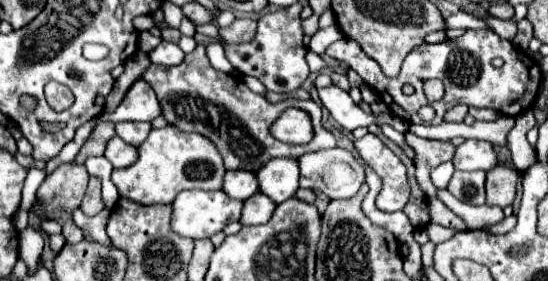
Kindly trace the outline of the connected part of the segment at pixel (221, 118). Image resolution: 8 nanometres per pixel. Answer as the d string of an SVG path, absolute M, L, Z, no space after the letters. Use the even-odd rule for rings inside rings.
M196 45L196 49L192 53L188 53L186 59L176 67L150 65L142 77L156 91L160 107L162 107L162 115L166 117L166 121L170 125L178 127L180 131L206 135L206 139L210 139L218 147L226 169L246 169L246 171L256 173L264 163L268 163L270 159L276 159L276 157L298 159L300 155L310 153L310 151L322 151L322 149L336 147L334 135L322 127L320 105L310 103L310 101L298 101L298 99L286 99L276 105L268 103L262 95L252 93L240 77L214 69L208 61L206 45ZM288 107L302 109L310 115L310 119L314 123L312 143L308 143L308 145L280 143L270 133L272 123Z

